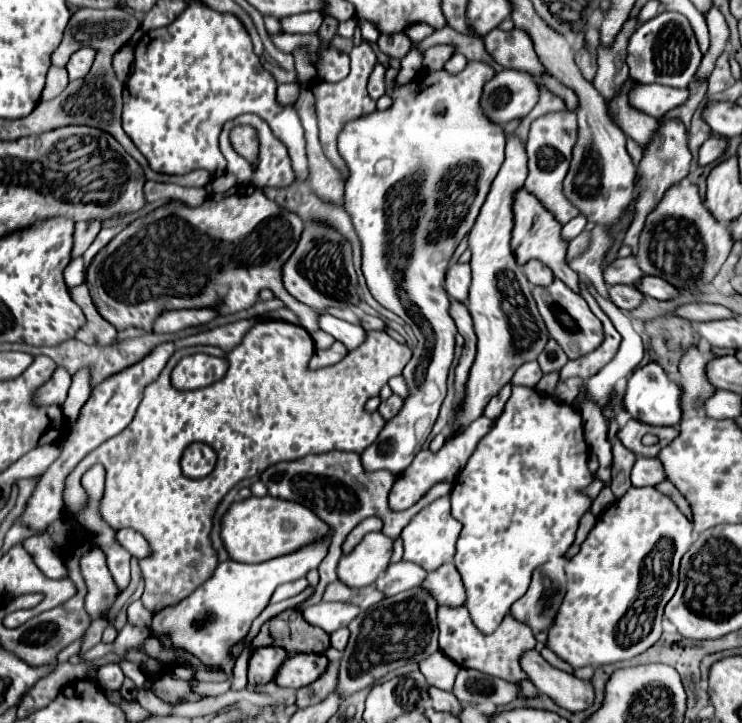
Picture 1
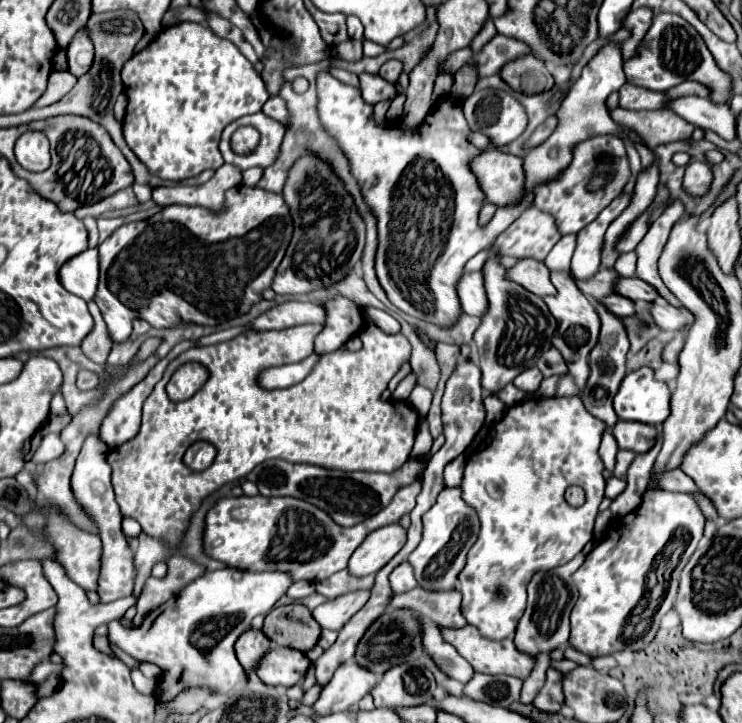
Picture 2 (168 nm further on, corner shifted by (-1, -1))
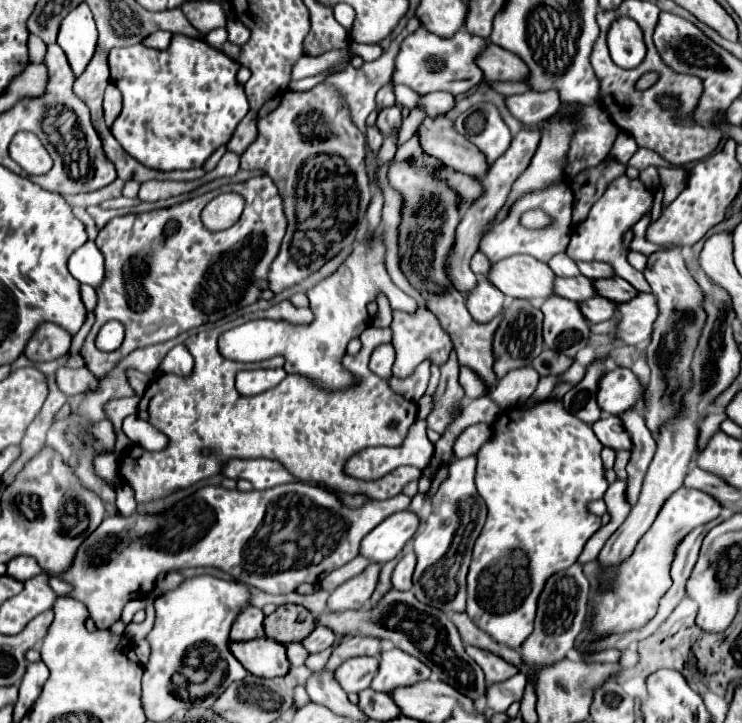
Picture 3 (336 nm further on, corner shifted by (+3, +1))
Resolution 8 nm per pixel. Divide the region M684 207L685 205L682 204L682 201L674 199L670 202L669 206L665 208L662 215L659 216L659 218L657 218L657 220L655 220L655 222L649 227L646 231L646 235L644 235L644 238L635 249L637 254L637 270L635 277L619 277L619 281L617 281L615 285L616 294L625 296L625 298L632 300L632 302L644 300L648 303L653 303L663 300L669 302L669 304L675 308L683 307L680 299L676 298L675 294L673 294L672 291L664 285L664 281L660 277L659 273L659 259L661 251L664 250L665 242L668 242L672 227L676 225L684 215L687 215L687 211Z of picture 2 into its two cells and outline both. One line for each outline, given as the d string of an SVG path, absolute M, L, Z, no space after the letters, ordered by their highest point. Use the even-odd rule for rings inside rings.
M674 199L665 208L657 220L646 231L646 235L636 247L637 270L635 277L644 280L660 293L661 300L669 302L675 308L682 308L679 298L676 298L659 273L659 259L661 251L664 250L665 242L668 242L670 231L678 221L687 215L685 205L679 199Z
M619 277L619 281L615 285L616 294L625 296L632 302L644 300L648 303L653 303L661 300L660 293L653 286L640 280L638 277L625 278Z

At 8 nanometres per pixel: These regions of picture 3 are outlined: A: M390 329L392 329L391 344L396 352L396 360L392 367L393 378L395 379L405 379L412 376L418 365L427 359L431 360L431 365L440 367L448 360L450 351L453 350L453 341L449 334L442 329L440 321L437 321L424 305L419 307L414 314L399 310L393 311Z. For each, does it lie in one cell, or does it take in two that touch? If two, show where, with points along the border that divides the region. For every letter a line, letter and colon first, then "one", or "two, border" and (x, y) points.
A: one

